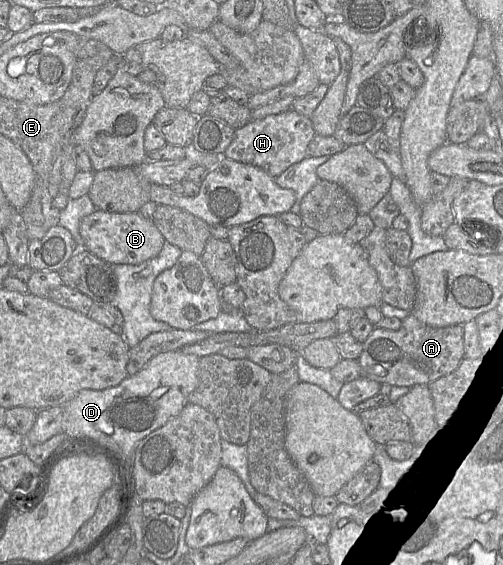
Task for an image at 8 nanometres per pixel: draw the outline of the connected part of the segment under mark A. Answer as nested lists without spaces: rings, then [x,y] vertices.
[[[409,313],[398,330],[389,330],[375,326],[363,343],[363,351],[358,358],[362,367],[362,377],[392,386],[412,387],[430,382],[453,372],[464,358],[464,337],[462,325],[432,327],[420,322]]]

